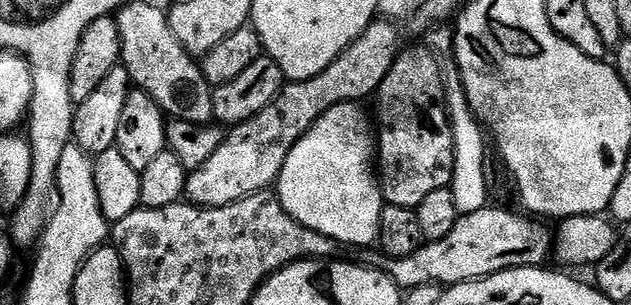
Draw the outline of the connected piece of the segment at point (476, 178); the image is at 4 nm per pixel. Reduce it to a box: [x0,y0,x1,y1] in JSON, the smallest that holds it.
[428,26,490,216]

